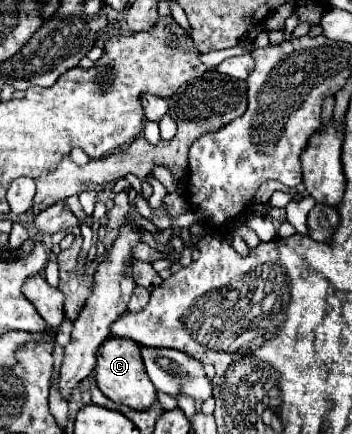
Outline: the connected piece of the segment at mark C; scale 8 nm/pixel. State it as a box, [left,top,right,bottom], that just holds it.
[94,338,156,410]

